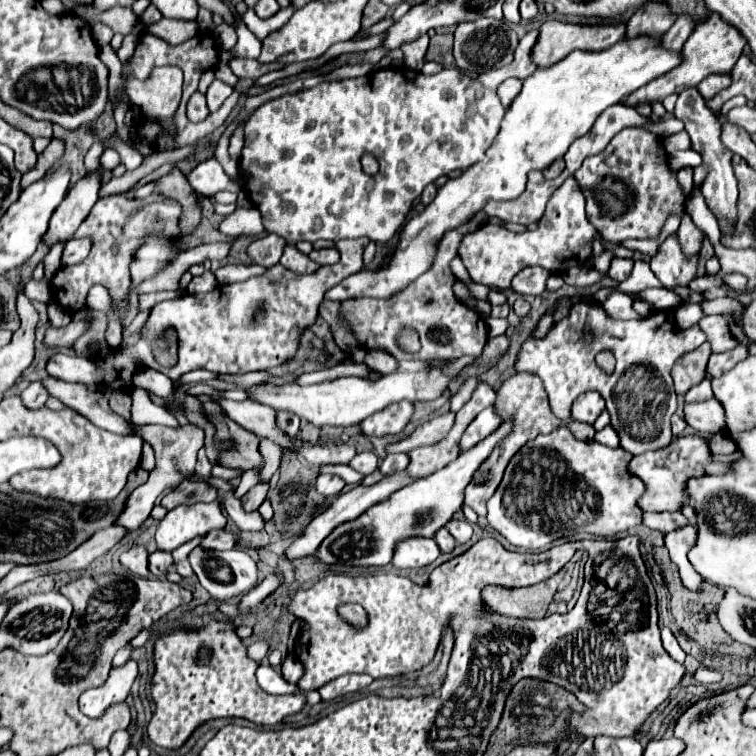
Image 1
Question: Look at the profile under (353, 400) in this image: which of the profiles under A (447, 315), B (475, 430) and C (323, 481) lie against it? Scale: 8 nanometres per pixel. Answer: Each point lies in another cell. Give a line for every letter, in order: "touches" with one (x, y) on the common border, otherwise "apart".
A: touches (417, 359)
B: apart
C: apart

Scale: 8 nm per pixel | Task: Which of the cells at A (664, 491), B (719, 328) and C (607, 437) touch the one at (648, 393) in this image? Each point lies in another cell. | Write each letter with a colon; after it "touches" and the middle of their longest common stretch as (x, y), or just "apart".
A: touches (654, 449)
B: touches (703, 331)
C: touches (616, 432)

